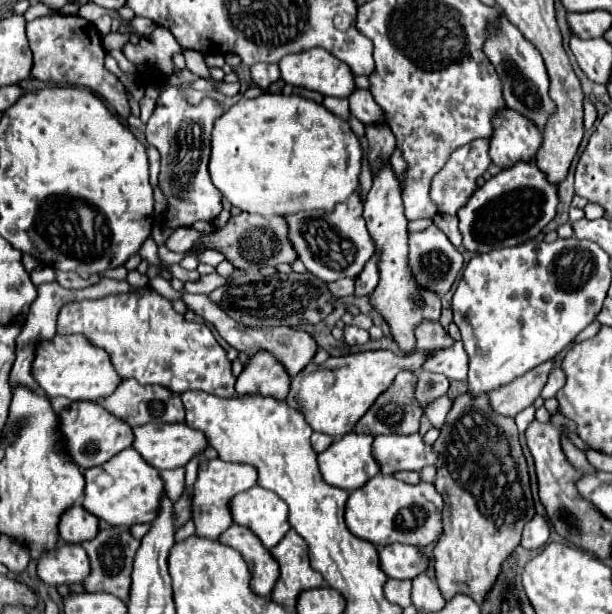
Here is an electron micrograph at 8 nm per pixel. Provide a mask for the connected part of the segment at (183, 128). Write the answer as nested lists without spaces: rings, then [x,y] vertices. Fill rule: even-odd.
[[[209,96],[197,106],[191,106],[185,100],[157,100],[155,112],[145,128],[145,138],[161,154],[159,188],[167,198],[167,212],[163,220],[167,228],[191,226],[199,220],[213,220],[223,210],[221,192],[213,188],[207,172],[209,132],[213,130],[213,124],[221,112],[225,112],[225,108]]]

